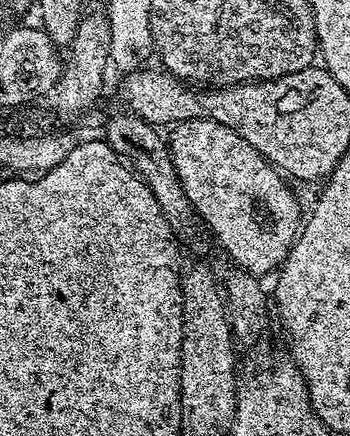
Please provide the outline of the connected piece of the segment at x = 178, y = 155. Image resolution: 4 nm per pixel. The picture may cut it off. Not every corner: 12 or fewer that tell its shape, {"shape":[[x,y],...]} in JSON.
{"shape":[[181,121],[181,187],[234,264],[274,274],[301,232],[284,174],[229,127]]}

